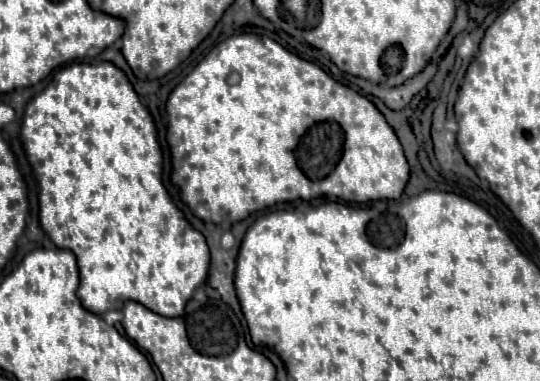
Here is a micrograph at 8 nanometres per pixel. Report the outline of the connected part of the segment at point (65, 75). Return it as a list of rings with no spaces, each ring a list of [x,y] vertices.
[[[72,63],[68,67],[62,67],[60,71],[56,71],[50,85],[42,93],[32,97],[30,103],[26,105],[22,127],[20,127],[20,137],[22,137],[22,145],[26,151],[28,163],[34,171],[34,175],[38,179],[38,187],[40,187],[40,191],[38,191],[40,227],[48,233],[48,237],[54,241],[56,247],[68,249],[76,255],[78,269],[80,269],[78,297],[82,301],[82,307],[94,315],[104,315],[106,311],[122,309],[126,301],[138,301],[140,305],[144,305],[146,309],[162,315],[162,317],[180,317],[184,313],[184,305],[192,297],[194,289],[206,281],[210,253],[208,253],[208,245],[206,245],[204,237],[188,225],[182,211],[172,203],[172,199],[162,183],[162,151],[156,141],[154,121],[152,121],[152,115],[148,113],[148,109],[138,101],[138,95],[132,89],[126,75],[118,67],[114,67],[112,63],[94,63],[94,65],[92,63]]]

